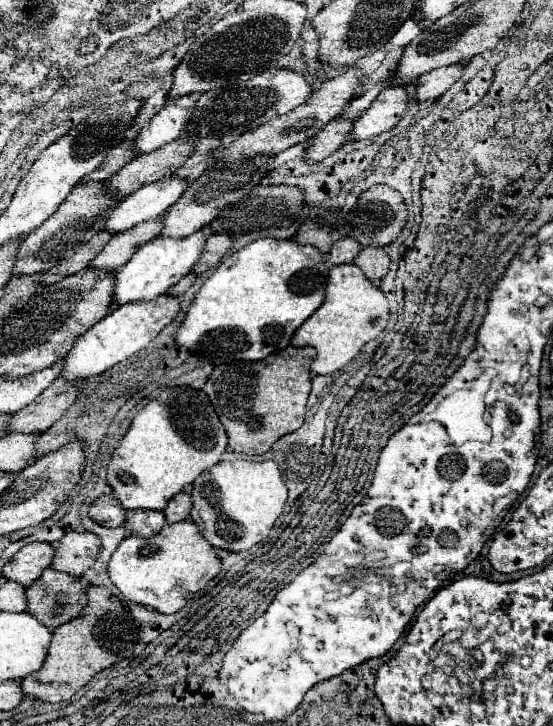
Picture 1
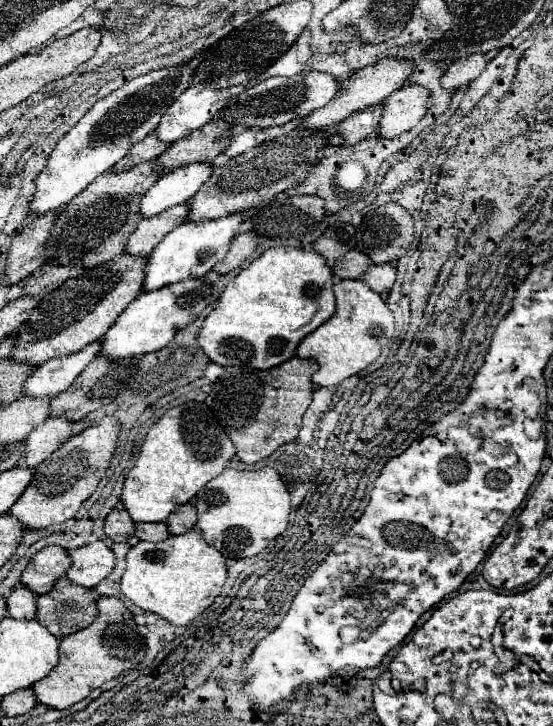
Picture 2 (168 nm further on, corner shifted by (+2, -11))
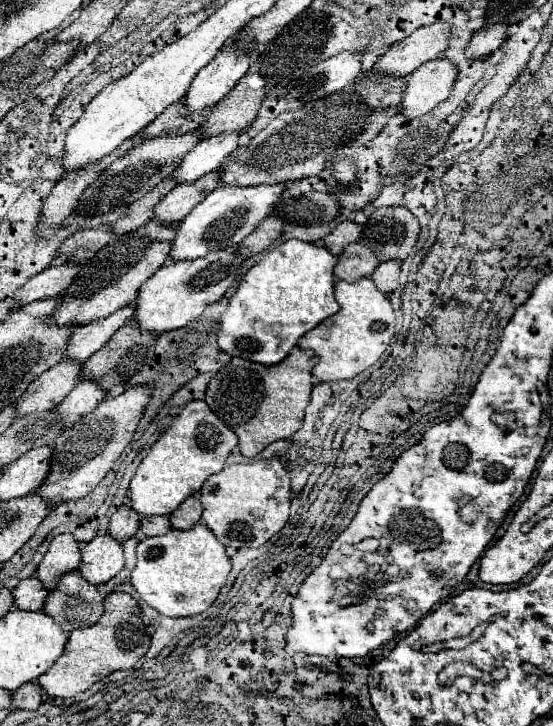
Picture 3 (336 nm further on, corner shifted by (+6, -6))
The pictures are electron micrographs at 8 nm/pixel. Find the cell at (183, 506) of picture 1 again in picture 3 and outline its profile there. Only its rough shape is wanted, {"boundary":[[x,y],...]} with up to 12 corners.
{"boundary":[[189,496],[169,518],[189,530],[201,520],[201,502]]}

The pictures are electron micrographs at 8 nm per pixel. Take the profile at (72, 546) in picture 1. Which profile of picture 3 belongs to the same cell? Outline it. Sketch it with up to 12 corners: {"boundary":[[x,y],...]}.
{"boundary":[[109,534],[81,546],[79,574],[105,584],[125,566],[123,546]]}

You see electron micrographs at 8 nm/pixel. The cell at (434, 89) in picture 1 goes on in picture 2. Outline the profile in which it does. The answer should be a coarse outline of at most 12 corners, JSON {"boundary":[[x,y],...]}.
{"boundary":[[487,55],[459,59],[441,77],[445,91],[457,91],[479,77]]}

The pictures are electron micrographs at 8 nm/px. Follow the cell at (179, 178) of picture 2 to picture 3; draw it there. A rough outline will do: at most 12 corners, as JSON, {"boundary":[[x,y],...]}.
{"boundary":[[241,134],[201,140],[173,172],[179,184],[217,170],[239,148]]}

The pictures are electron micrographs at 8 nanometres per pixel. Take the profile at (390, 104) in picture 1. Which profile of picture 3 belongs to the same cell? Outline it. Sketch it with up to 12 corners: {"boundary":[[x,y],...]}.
{"boundary":[[435,58],[409,74],[407,120],[447,100],[459,68]]}

